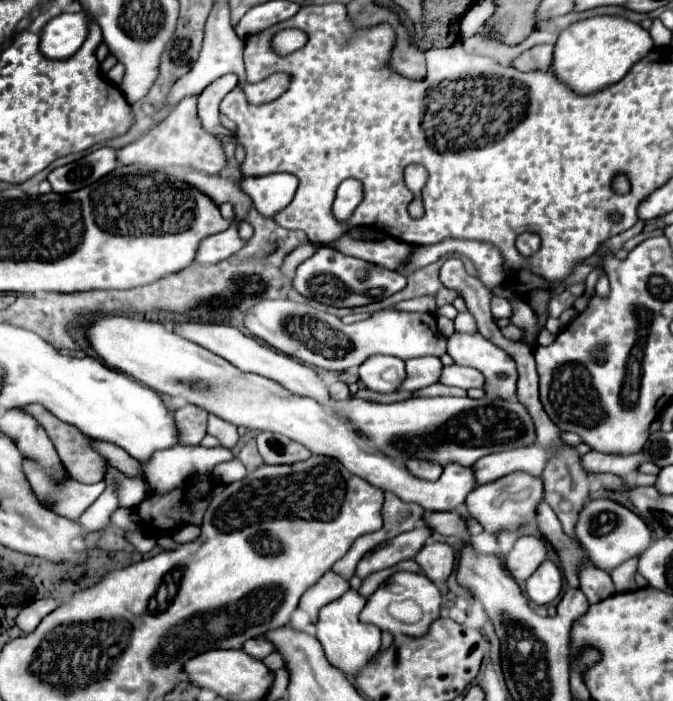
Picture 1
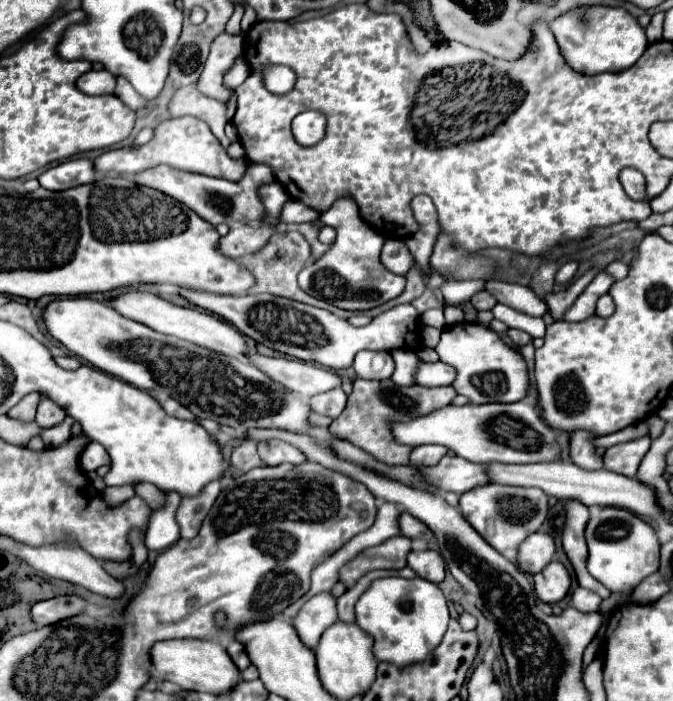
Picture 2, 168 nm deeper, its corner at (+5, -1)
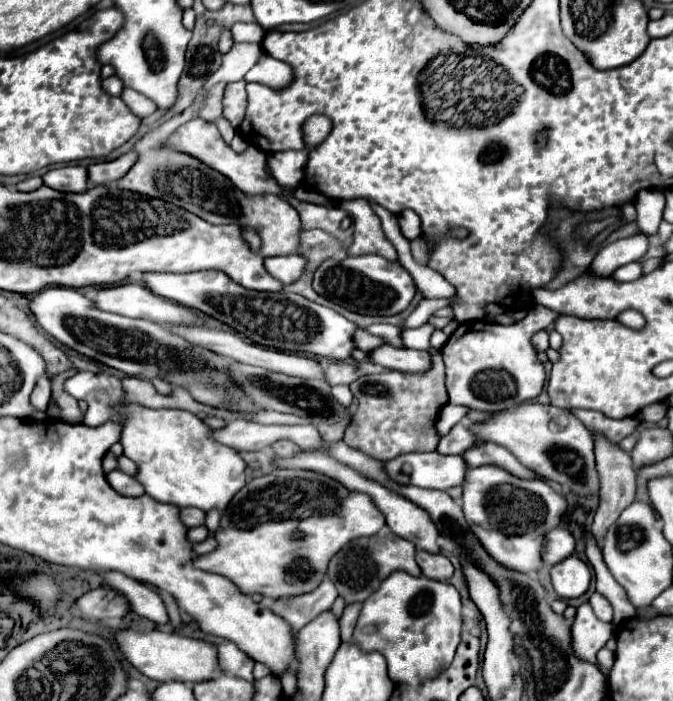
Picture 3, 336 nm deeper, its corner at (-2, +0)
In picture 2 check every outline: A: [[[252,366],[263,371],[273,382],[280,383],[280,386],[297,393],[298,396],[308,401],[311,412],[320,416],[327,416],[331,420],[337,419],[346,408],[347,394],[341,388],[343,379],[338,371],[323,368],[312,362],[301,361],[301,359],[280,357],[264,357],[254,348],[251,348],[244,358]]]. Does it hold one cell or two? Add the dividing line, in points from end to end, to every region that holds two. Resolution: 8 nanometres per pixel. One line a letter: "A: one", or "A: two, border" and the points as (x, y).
A: two, border (340, 387), (335, 386), (324, 392), (319, 392), (307, 400)

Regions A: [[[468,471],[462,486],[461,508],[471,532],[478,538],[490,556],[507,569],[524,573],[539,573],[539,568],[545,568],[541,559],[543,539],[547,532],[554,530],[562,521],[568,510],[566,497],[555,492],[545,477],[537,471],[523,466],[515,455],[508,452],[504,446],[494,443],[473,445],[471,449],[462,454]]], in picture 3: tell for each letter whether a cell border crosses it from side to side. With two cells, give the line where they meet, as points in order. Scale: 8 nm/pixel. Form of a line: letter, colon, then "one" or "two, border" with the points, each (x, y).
A: two, border (468, 468), (479, 465), (496, 465), (517, 477), (527, 479), (539, 478), (545, 481)

